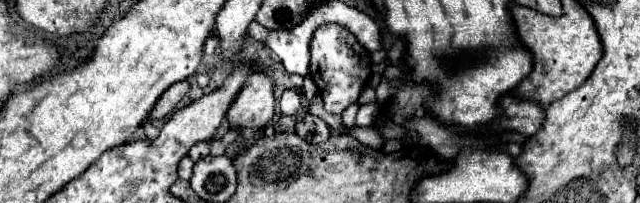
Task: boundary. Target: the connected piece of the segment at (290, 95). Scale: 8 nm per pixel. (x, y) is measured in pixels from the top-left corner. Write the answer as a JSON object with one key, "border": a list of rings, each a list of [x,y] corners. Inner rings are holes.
{"border":[[[286,89],[280,97],[280,109],[284,115],[296,115],[302,111],[302,97],[294,89]]]}

